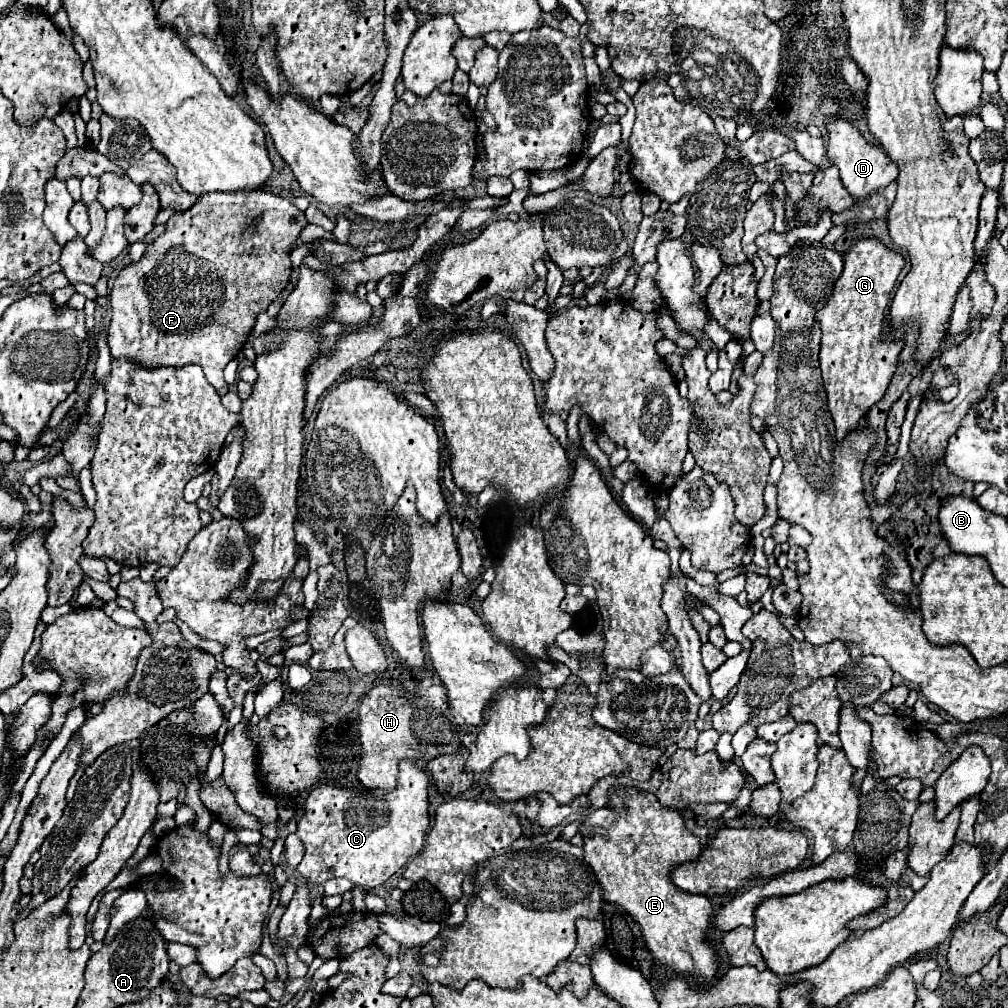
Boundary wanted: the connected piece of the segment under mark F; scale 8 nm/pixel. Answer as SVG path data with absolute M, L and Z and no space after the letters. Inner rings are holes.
M259 188L259 190L253 190L253 192L233 192L233 194L203 194L199 196L199 200L185 212L181 214L173 214L173 218L169 218L167 222L167 228L165 232L153 242L147 246L143 258L135 264L129 264L125 266L119 276L115 278L113 282L113 288L111 288L111 294L109 294L109 304L111 304L111 320L109 320L109 328L107 328L107 344L109 344L109 350L111 350L111 356L113 358L121 358L121 356L127 356L135 362L143 362L145 366L171 366L171 368L183 368L183 366L189 366L189 364L199 364L205 372L205 378L207 382L217 390L219 396L223 396L229 386L227 382L223 380L223 368L227 366L229 360L233 360L243 344L247 342L253 326L255 326L255 320L257 320L257 314L259 312L265 312L267 306L285 290L285 286L289 284L289 278L291 278L291 260L289 260L289 254L301 246L303 242L299 240L301 236L301 230L307 226L307 218L301 210L297 210L287 198L279 196L279 194L273 194L269 188ZM253 218L257 218L257 226L251 228L249 222L253 222Z

